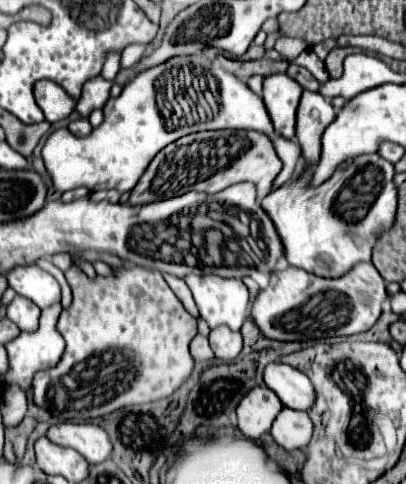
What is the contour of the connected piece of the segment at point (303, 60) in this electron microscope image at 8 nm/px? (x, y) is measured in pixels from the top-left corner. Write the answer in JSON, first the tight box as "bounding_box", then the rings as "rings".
{"bounding_box":[291,49,328,83],"rings":[[[311,49],[302,52],[291,63],[310,69],[310,71],[314,73],[314,77],[316,77],[320,83],[328,81],[328,73],[326,73],[324,62],[321,61]]]}

